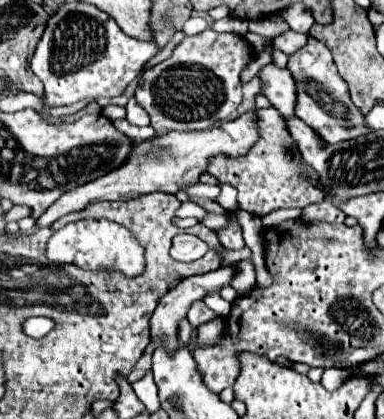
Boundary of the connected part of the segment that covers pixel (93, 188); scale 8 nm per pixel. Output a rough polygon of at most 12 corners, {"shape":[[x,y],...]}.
{"shape":[[256,114],[136,144],[126,164],[62,194],[38,226],[100,200],[176,194],[208,158],[258,140]]}

